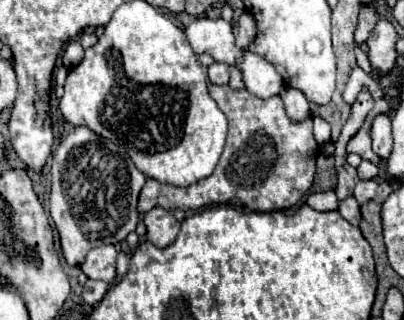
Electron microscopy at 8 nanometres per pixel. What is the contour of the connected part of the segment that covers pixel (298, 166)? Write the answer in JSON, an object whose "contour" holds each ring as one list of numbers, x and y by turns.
{"contour":[[210,85,210,95,218,103,218,107,228,117,228,139,224,153,214,169,214,173,206,179,200,179,188,187,174,187,168,183,160,183,156,179,148,179,144,189,140,191,138,211,148,213,154,207,164,209,182,209,182,211,196,211,208,205,240,205,248,211,280,211,296,205,312,187,314,175,316,175,316,155,318,155,318,143,312,133,312,117,304,121,292,121,288,119,284,111,284,103,280,95,274,95,270,99,258,99,248,89,232,89,230,85]]}

